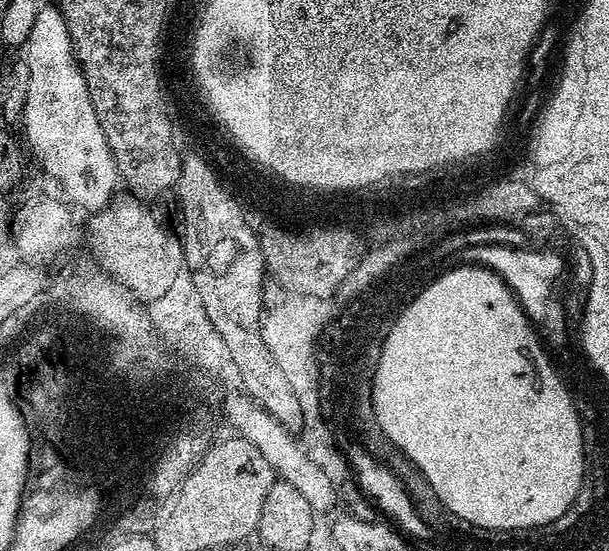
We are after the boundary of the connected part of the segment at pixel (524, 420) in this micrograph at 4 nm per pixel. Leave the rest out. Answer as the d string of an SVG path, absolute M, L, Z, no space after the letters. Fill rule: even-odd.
M443 271L441 275L434 277L425 285L423 292L418 297L418 303L413 303L409 307L409 312L405 312L405 316L402 316L401 323L394 330L393 336L390 336L390 343L386 345L386 353L382 358L381 372L378 374L377 404L378 414L382 420L382 433L398 444L402 444L402 447L406 448L406 451L410 452L410 455L414 456L415 460L418 460L422 468L425 468L426 476L431 476L430 480L433 480L434 487L437 488L438 492L441 492L442 499L446 500L446 504L450 505L456 514L461 513L467 519L478 521L478 524L490 527L495 525L510 527L510 525L541 523L542 521L550 520L550 517L564 514L572 506L573 500L576 499L580 492L586 467L586 456L582 442L581 418L578 416L577 407L570 405L566 392L563 392L558 380L554 380L554 372L550 372L550 368L546 368L546 360L542 360L542 352L538 352L538 345L534 344L534 340L531 339L530 331L526 329L526 323L523 323L522 316L518 316L518 310L514 304L511 304L510 296L507 296L506 291L503 291L502 284L498 284L498 280L494 280L494 276L486 276L486 272L454 272L450 274L448 271Z

